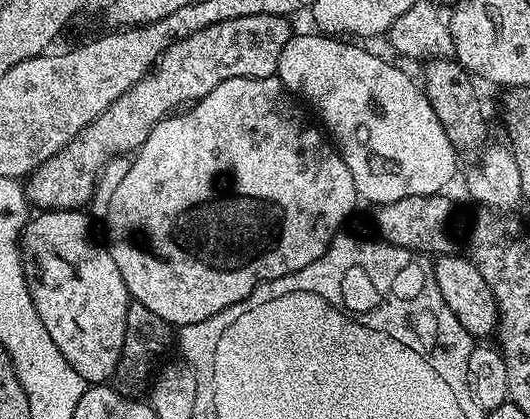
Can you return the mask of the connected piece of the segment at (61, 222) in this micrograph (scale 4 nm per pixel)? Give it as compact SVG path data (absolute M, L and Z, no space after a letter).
M82 209L78 210L45 210L35 215L28 221L27 227L23 229L21 235L21 253L23 256L23 270L27 273L27 287L33 296L33 304L37 308L37 316L41 316L41 324L45 324L45 332L49 332L49 337L57 348L61 348L61 356L73 364L77 376L81 376L84 382L88 384L103 384L114 375L119 357L123 354L123 345L125 344L125 316L127 315L127 304L129 295L125 288L125 280L121 280L121 272L117 272L117 264L113 264L113 256L110 249L98 246L97 243L91 242L87 235L87 229L90 228L91 222L83 215Z

